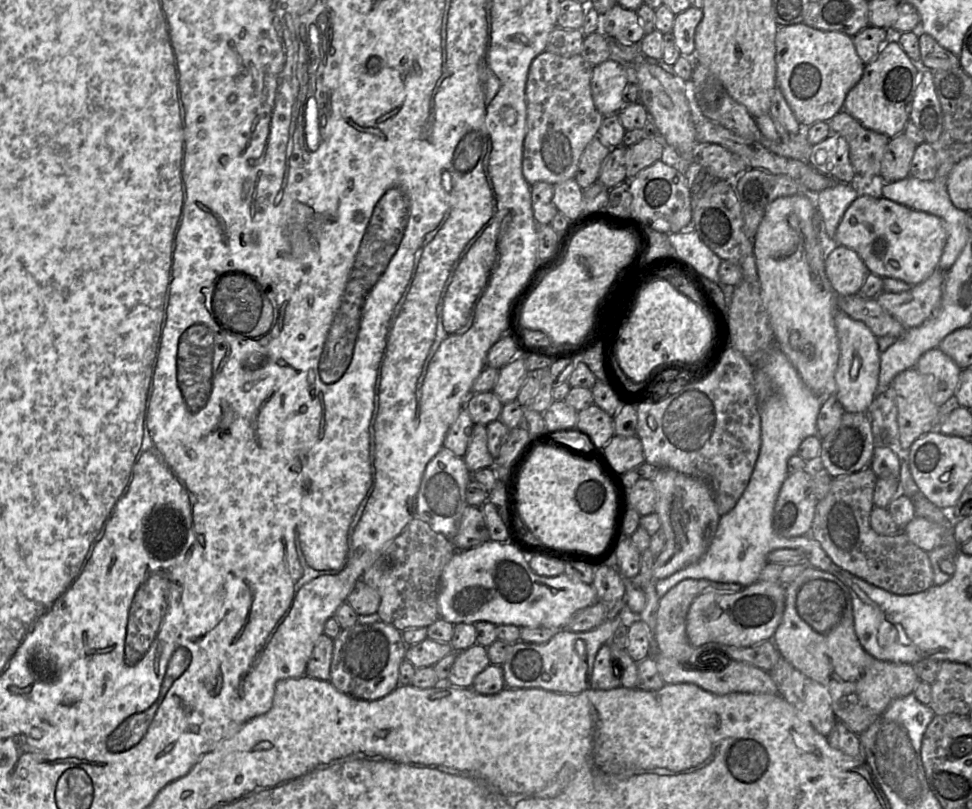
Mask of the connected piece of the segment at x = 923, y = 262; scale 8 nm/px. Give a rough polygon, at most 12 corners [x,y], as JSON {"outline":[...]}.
{"outline":[[884,198],[849,205],[834,243],[910,285],[938,269],[942,219]]}

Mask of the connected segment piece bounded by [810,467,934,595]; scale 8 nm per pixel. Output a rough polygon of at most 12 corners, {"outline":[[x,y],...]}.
{"outline":[[871,467],[833,478],[810,535],[897,595],[934,585],[928,553],[870,526]]}

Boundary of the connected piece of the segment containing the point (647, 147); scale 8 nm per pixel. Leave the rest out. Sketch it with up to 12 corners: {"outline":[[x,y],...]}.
{"outline":[[644,138],[627,147],[627,180],[661,159],[666,145]]}

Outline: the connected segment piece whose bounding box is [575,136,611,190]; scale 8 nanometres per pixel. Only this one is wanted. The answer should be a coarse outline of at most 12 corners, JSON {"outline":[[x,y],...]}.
{"outline":[[598,136],[582,153],[575,180],[587,189],[599,179],[609,148]]}

